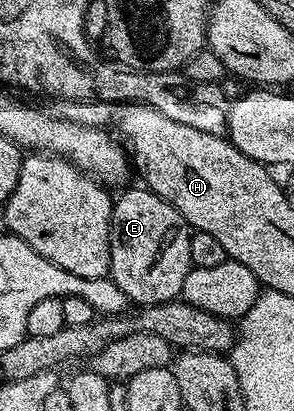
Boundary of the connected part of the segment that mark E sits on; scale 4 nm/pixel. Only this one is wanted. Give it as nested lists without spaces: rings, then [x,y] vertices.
[[[139,188],[121,191],[114,198],[114,211],[110,221],[109,277],[126,294],[131,303],[139,307],[155,306],[175,301],[184,288],[184,280],[192,268],[188,244],[192,227],[172,204],[168,204],[152,191]]]

